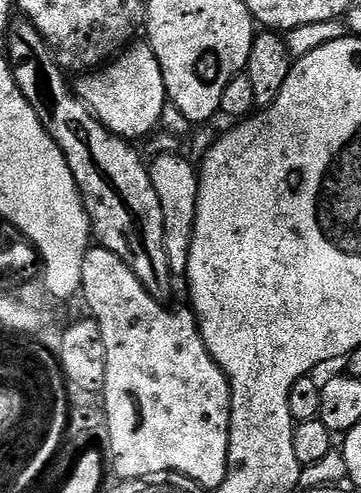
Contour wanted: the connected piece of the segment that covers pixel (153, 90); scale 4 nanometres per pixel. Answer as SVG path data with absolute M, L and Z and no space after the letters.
M147 43L136 44L129 44L119 56L109 60L103 67L85 72L77 80L81 81L74 85L77 97L88 104L93 115L111 133L117 133L125 139L147 138L153 132L151 129L159 123L164 105L166 109L162 67L158 67L158 59Z

